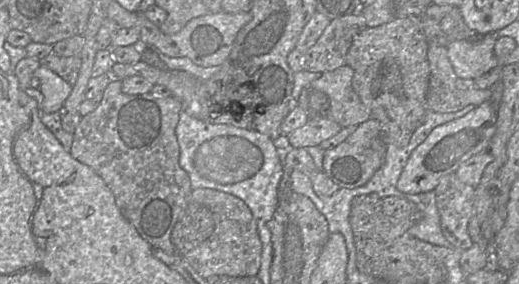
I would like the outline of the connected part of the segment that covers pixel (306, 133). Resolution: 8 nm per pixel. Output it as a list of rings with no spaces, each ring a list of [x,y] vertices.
[[[327,118],[309,119],[304,126],[288,134],[287,141],[292,148],[318,146],[341,129],[337,122]]]

